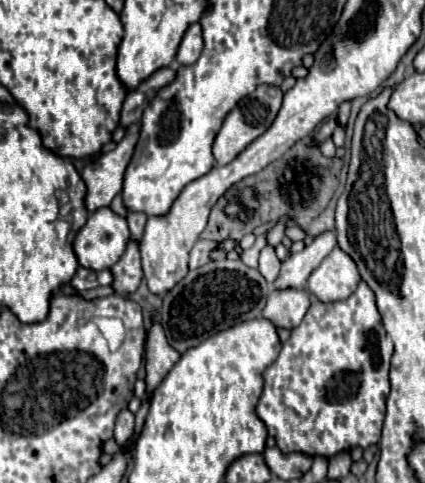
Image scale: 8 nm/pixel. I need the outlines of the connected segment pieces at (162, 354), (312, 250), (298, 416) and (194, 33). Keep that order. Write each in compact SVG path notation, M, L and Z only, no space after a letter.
M153 322L149 330L145 356L147 356L147 376L145 376L147 390L155 390L157 382L161 382L161 378L165 378L165 374L173 368L177 358L181 358L181 354L169 346L159 322Z
M323 232L319 234L311 244L305 246L303 252L291 254L283 264L277 280L273 282L273 290L285 290L285 288L295 288L301 290L305 288L305 282L309 274L321 264L321 260L337 246L335 232Z
M363 280L347 300L325 304L313 298L303 322L291 330L291 336L283 342L277 360L263 372L265 384L257 404L257 416L267 424L269 436L277 440L281 452L303 452L309 456L331 458L355 446L367 448L377 444L385 420L391 356L393 342L389 342L381 324L375 294Z
M195 22L187 28L183 40L181 40L181 46L179 46L179 52L177 52L177 62L181 66L191 66L197 62L199 54L203 50L203 36L201 36L201 26Z

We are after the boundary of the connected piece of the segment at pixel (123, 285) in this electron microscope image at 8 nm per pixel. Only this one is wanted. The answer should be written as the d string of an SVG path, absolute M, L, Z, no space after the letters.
M129 240L125 254L111 268L111 274L113 274L111 286L115 294L121 294L121 296L131 294L141 284L143 270L141 270L141 260L139 260L139 246L133 240Z

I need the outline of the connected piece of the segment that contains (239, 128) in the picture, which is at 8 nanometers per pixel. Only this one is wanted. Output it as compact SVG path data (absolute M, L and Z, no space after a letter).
M261 84L255 88L253 94L245 96L229 114L227 118L223 120L223 126L215 138L215 144L213 144L213 156L217 160L219 166L225 166L229 162L233 162L257 136L261 136L275 120L279 108L281 108L281 98L283 98L283 92L277 88L277 96L269 96L269 86L267 84Z

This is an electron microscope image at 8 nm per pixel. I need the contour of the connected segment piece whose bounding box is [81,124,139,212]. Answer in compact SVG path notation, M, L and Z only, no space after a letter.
M139 124L125 130L125 138L107 154L91 160L81 170L81 178L87 184L87 210L93 212L101 206L109 206L113 196L123 188L123 174L133 156L139 138Z

